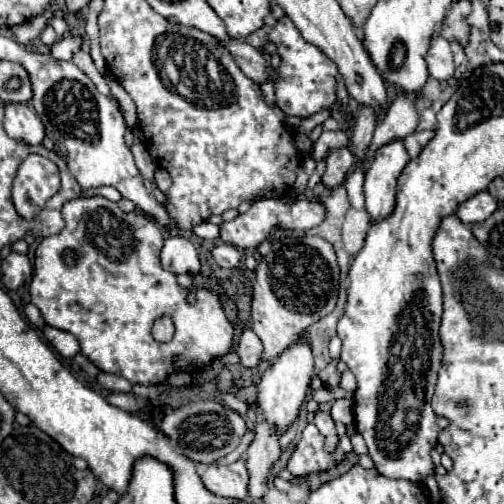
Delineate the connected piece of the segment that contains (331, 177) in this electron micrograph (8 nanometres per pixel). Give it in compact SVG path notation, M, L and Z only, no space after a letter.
M339 147L331 151L331 155L327 157L327 171L323 175L323 183L327 187L341 185L353 165L355 165L355 155L349 147Z

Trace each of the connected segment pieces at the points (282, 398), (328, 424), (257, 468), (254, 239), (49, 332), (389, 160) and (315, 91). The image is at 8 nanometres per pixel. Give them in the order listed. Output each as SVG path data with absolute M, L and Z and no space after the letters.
M303 335L301 343L289 345L277 357L277 361L273 361L265 369L263 377L259 379L259 383L257 383L257 403L265 411L267 421L273 423L279 433L283 433L295 421L295 417L297 417L297 413L299 413L299 409L305 401L311 377L313 377L313 351L311 351L309 339Z
M317 411L313 423L315 423L315 425L319 427L319 431L325 435L325 439L327 439L327 445L325 445L325 447L327 447L327 451L335 451L335 447L337 447L337 443L339 443L339 437L337 437L335 423L333 423L331 415L329 415L327 411Z
M263 421L255 427L255 439L247 449L247 471L249 471L249 493L253 497L263 497L267 483L271 479L271 465L281 455L279 437L269 429L269 423Z
M259 199L251 205L251 209L243 215L237 215L233 221L219 225L219 239L223 243L229 243L241 251L255 249L259 243L263 243L273 229L285 229L285 231L307 231L325 221L325 207L319 199L309 201L295 201L295 203L281 203L279 199Z
M45 327L43 329L47 341L53 345L53 349L59 351L61 357L75 357L79 353L79 341L75 339L75 335L71 335L69 331L63 329L55 329L55 327Z
M401 139L377 149L371 167L365 173L365 207L371 219L391 215L395 207L397 177L409 163L409 153Z
M289 17L279 19L279 25L273 27L273 31L269 33L269 41L277 45L277 53L283 59L281 67L277 69L275 81L275 99L283 113L311 117L313 113L321 111L321 107L331 107L335 103L337 65L331 59L327 59L321 49L317 49L311 43L305 43L299 29L293 25Z

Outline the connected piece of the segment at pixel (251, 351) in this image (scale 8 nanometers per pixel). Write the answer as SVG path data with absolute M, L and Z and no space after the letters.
M243 329L237 343L237 355L241 357L241 365L249 369L257 367L261 363L261 353L263 353L263 347L259 337L253 333L253 329Z

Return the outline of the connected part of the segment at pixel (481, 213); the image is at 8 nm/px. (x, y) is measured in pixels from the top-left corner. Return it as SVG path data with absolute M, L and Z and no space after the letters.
M481 191L481 193L473 195L471 199L467 199L465 203L461 203L455 215L457 215L463 223L481 223L481 221L485 221L495 209L497 209L497 199L491 197L489 191Z

